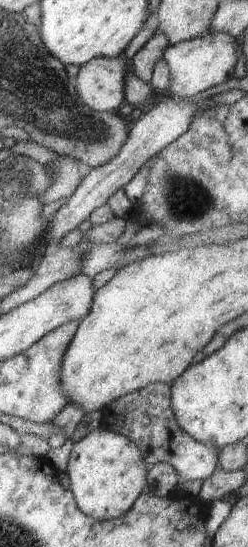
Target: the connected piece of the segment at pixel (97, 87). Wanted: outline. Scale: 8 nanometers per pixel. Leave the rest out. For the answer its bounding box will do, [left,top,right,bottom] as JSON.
[76,56,127,112]

